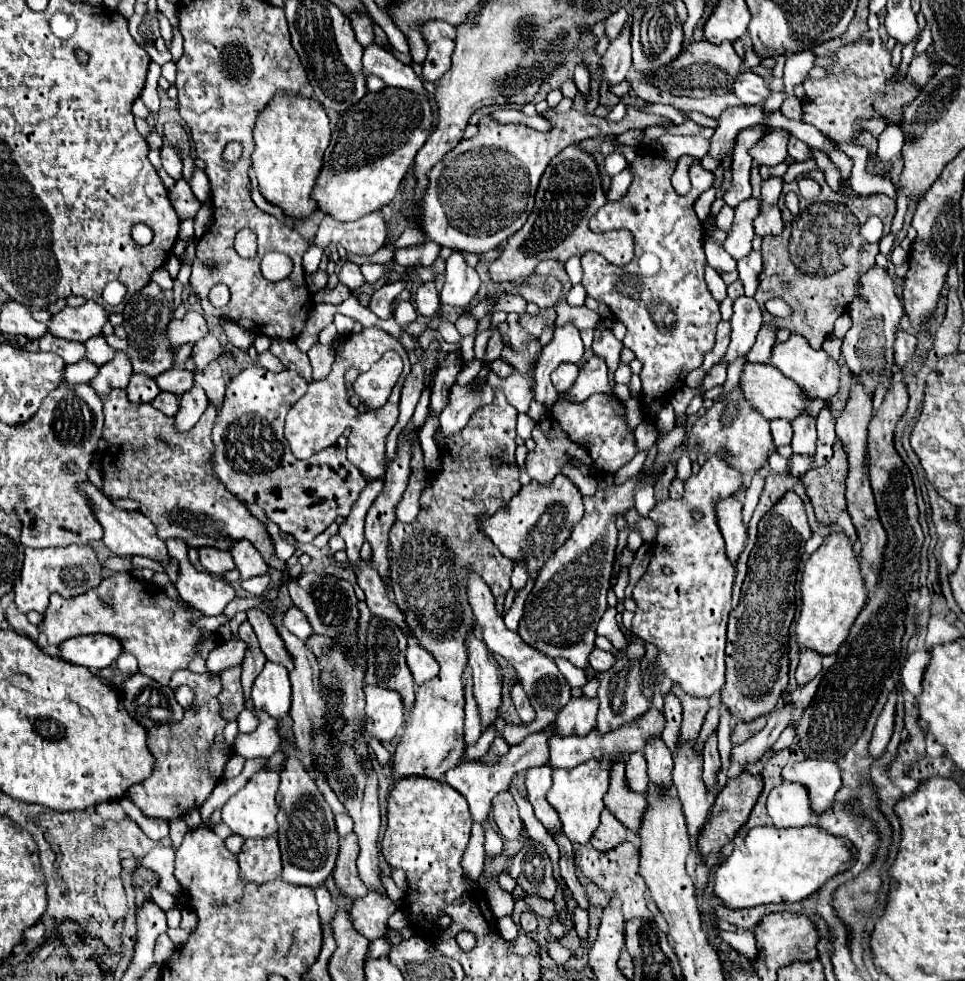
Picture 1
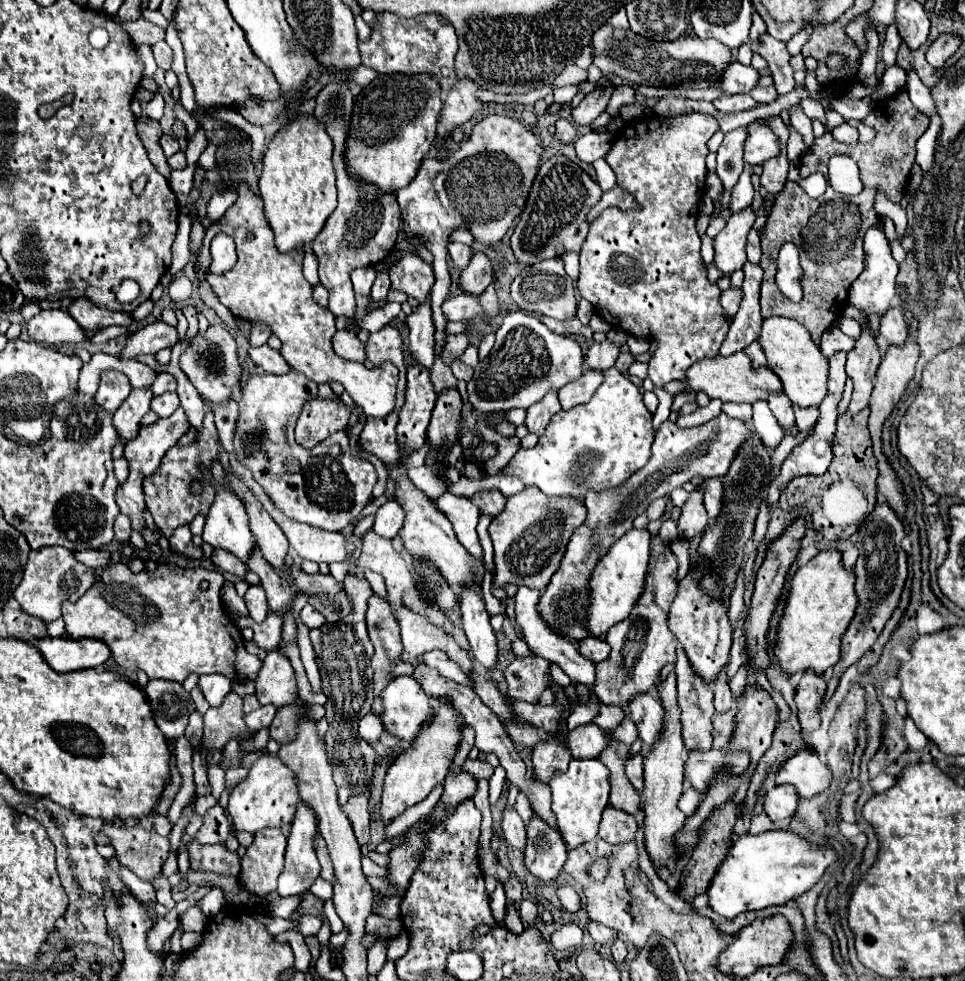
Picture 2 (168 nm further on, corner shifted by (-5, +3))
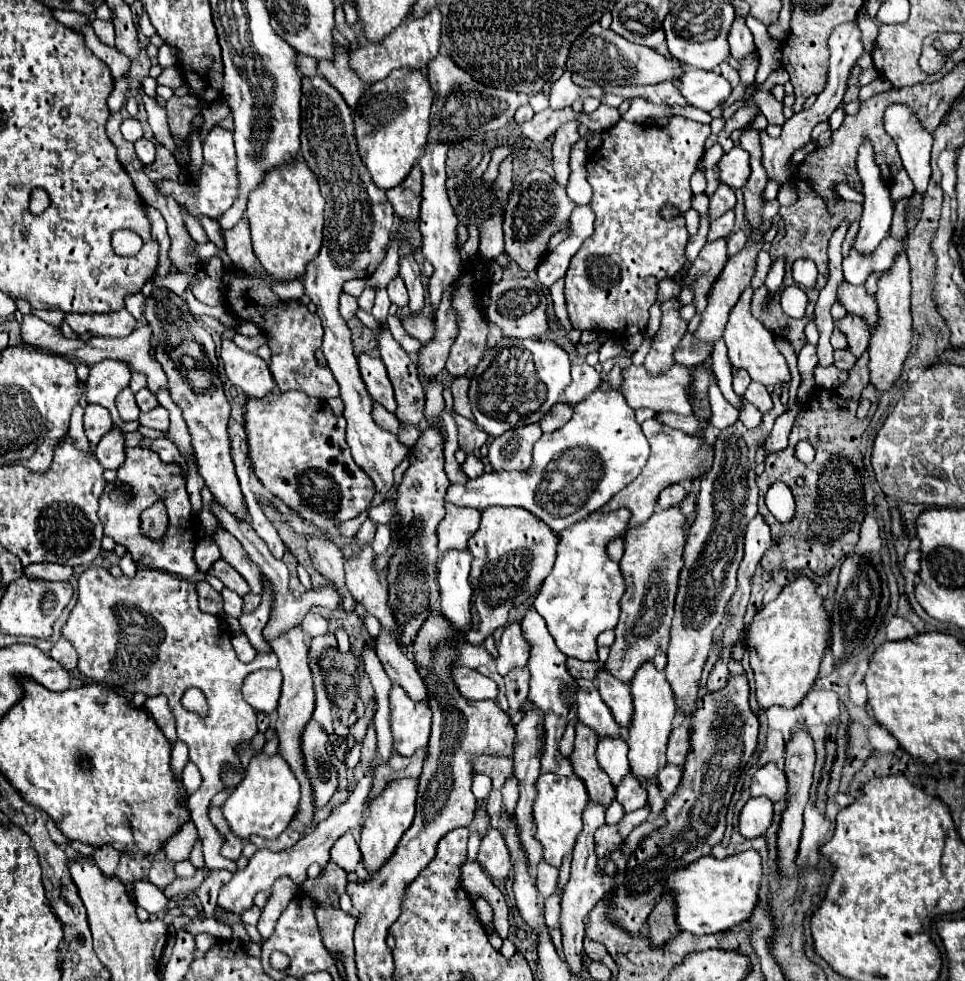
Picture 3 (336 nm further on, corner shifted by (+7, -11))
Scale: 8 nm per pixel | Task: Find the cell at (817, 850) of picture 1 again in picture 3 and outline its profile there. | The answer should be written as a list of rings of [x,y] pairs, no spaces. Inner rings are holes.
[[[754,850],[722,860],[714,856],[704,856],[700,858],[700,862],[692,862],[690,866],[684,866],[684,870],[676,870],[676,874],[670,874],[666,882],[666,888],[674,896],[676,924],[680,926],[680,930],[702,936],[728,930],[748,920],[758,900],[760,878],[762,860]]]

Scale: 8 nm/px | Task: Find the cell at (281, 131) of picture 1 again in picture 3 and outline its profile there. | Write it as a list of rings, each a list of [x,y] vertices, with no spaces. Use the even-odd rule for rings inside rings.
[[[296,160],[290,166],[272,168],[262,186],[250,194],[246,218],[252,230],[252,250],[264,272],[276,282],[302,278],[306,264],[320,252],[324,228],[324,198],[306,162]]]

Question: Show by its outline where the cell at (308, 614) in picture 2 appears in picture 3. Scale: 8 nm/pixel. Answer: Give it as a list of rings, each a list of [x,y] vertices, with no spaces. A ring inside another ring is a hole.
[[[308,612],[302,620],[302,630],[306,636],[314,638],[314,636],[324,636],[328,634],[328,620],[322,618],[320,614],[316,612]]]

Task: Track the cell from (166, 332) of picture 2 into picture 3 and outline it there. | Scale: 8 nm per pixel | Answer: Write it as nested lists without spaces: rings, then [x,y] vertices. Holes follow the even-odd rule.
[[[104,360],[96,366],[92,366],[90,376],[84,382],[88,404],[100,404],[106,410],[110,410],[114,425],[124,433],[137,431],[140,426],[138,421],[124,422],[118,416],[118,410],[114,404],[114,398],[128,386],[128,382],[130,382],[128,366],[124,362],[116,362],[116,360]]]

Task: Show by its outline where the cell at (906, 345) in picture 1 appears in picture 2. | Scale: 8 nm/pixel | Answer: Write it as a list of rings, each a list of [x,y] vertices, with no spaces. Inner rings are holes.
[[[896,304],[880,318],[880,334],[888,340],[888,344],[904,344],[908,340],[908,324],[904,318],[902,308]]]

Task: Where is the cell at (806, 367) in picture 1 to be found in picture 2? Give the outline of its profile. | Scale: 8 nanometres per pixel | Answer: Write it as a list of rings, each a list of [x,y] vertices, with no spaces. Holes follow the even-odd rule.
[[[772,316],[764,320],[758,342],[762,344],[766,352],[766,358],[768,358],[766,364],[782,380],[784,394],[790,398],[790,402],[800,408],[820,406],[820,402],[824,400],[828,392],[828,386],[826,386],[828,384],[828,358],[812,342],[812,338],[808,336],[808,330],[796,320],[788,320],[784,316]]]

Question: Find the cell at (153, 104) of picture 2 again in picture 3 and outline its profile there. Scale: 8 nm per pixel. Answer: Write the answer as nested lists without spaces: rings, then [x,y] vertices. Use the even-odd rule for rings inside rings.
[[[128,118],[122,122],[122,136],[128,140],[128,142],[136,142],[142,138],[142,126],[140,122],[136,122],[134,118]]]

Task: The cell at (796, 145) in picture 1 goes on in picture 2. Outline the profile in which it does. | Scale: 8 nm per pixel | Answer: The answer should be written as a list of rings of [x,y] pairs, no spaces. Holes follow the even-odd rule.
[[[748,126],[744,128],[736,128],[732,132],[728,132],[724,136],[724,142],[718,148],[718,166],[716,172],[722,180],[724,194],[722,196],[722,204],[728,208],[730,203],[730,194],[734,188],[734,184],[738,182],[738,176],[742,172],[744,166],[744,140],[748,136]]]

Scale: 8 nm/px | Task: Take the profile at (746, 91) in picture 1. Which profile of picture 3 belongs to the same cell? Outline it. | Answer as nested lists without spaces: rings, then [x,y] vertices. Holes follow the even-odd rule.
[[[686,68],[676,82],[678,92],[690,106],[710,112],[726,102],[732,88],[720,72],[708,72],[698,68]]]

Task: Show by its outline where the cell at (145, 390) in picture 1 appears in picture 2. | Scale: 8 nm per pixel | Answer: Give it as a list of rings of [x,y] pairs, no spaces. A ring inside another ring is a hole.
[[[134,388],[130,396],[122,402],[122,406],[114,412],[114,426],[122,436],[124,444],[136,438],[140,430],[140,420],[150,410],[152,398],[152,388]]]

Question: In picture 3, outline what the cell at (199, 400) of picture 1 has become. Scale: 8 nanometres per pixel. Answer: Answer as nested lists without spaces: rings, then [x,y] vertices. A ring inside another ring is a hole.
[[[126,448],[126,462],[118,468],[116,482],[106,484],[100,496],[98,518],[104,526],[104,536],[110,536],[116,544],[126,546],[132,558],[146,566],[190,578],[198,572],[194,562],[194,534],[198,528],[198,518],[192,516],[192,504],[186,492],[186,480],[176,464],[164,464],[156,452],[150,448]],[[162,502],[168,514],[168,530],[160,540],[150,540],[140,530],[140,514],[152,504]]]

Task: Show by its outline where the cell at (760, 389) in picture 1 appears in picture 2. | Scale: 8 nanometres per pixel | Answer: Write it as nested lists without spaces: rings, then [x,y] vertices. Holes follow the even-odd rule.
[[[736,352],[728,358],[716,356],[716,358],[706,358],[706,360],[696,362],[686,372],[686,382],[688,382],[686,392],[702,390],[710,398],[720,398],[722,402],[746,402],[746,404],[754,404],[756,400],[768,402],[768,392],[784,392],[776,372],[772,372],[772,368],[768,368],[766,364],[760,368],[752,368],[752,364],[744,352]]]

